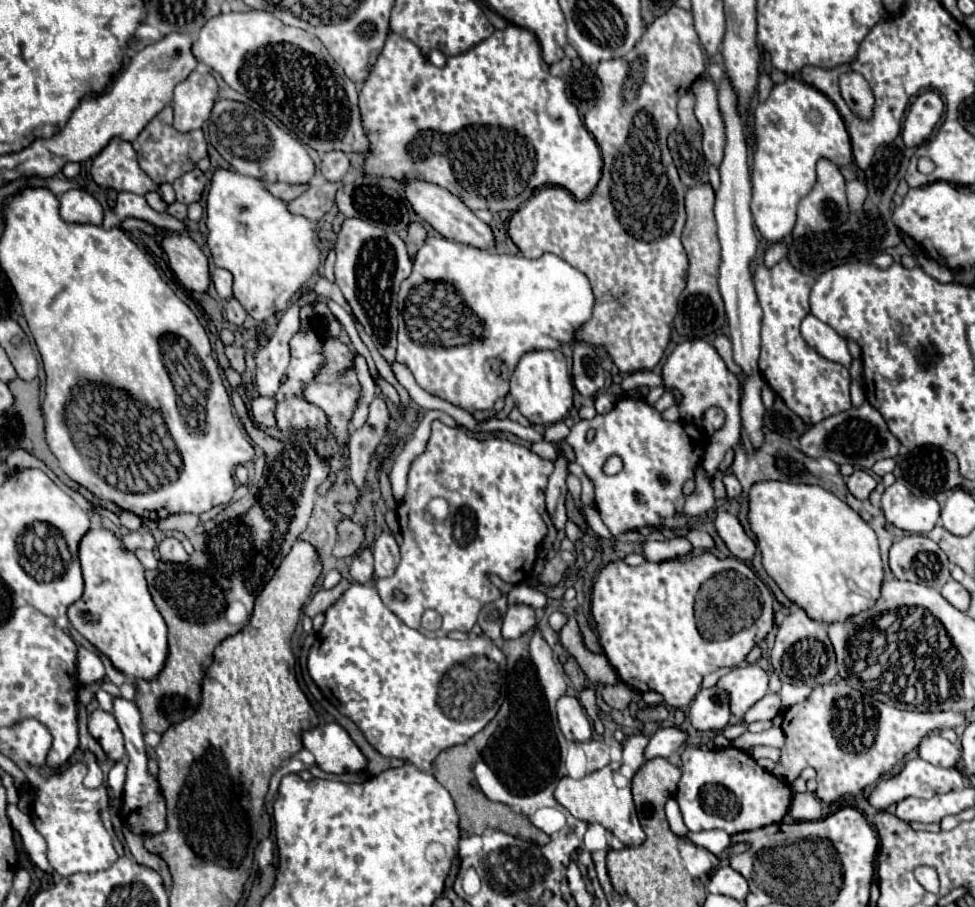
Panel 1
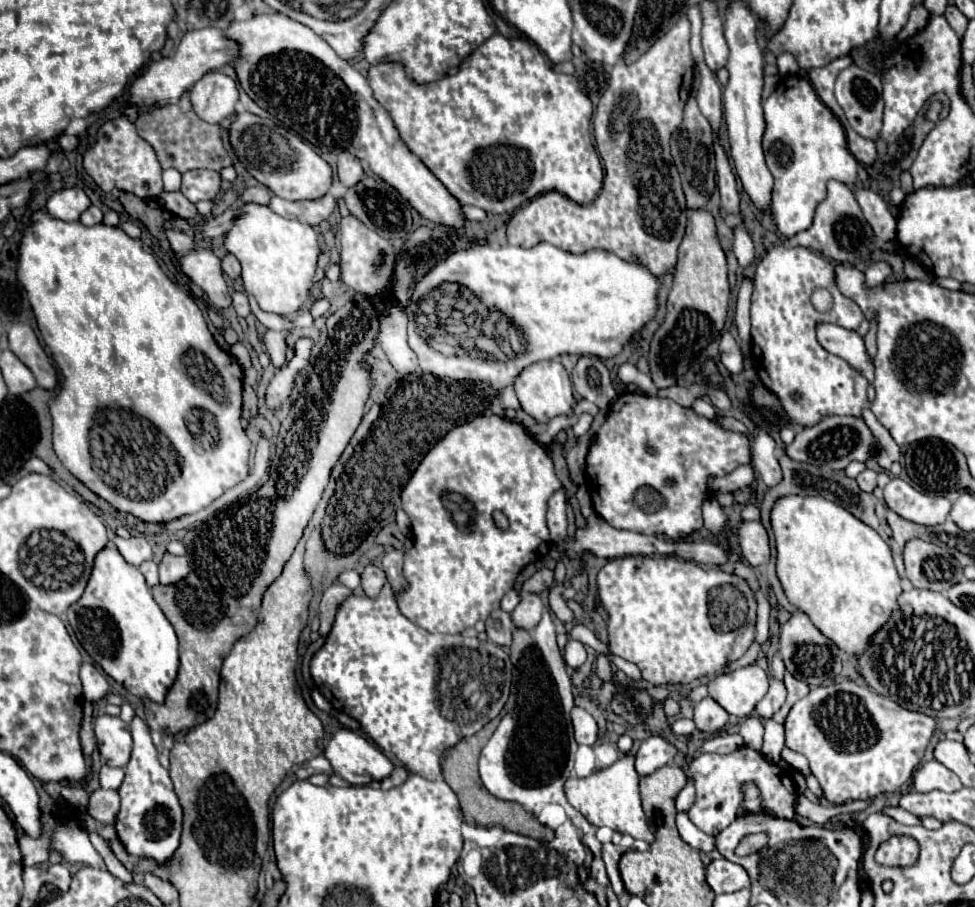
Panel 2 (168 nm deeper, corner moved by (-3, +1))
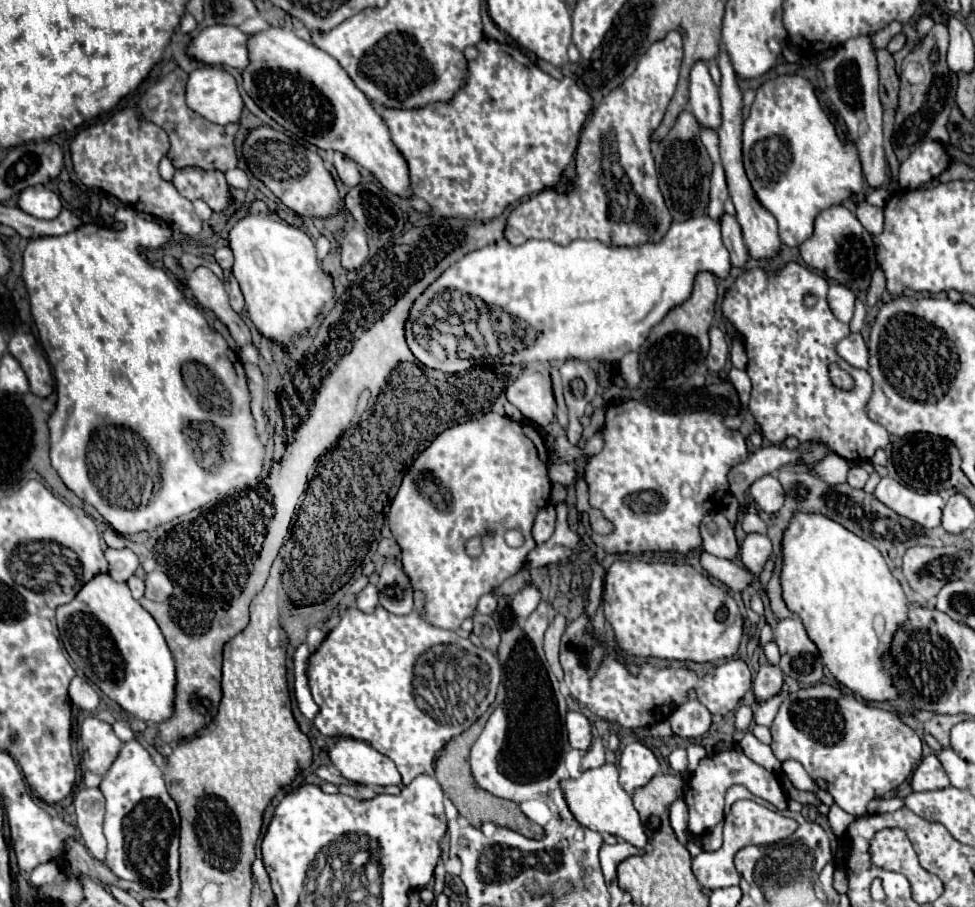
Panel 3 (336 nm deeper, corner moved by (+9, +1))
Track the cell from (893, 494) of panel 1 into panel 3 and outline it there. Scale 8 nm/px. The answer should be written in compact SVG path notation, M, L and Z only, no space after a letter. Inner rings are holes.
M881 478L875 488L875 498L899 516L909 518L923 528L937 528L941 524L941 510L945 500L939 494L919 494L901 486L893 478Z

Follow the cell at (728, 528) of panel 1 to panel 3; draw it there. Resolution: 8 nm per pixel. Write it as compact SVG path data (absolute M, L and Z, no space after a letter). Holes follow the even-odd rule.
M747 534L741 544L741 560L753 574L761 574L765 562L771 558L771 540L763 534Z

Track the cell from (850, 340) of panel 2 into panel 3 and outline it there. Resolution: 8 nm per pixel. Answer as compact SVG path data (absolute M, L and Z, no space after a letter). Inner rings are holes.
M849 334L837 344L837 352L841 358L845 358L851 366L855 368L869 368L869 354L867 354L867 344L861 334Z

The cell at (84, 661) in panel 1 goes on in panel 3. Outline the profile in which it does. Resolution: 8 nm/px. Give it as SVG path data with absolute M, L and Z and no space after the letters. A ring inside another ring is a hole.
M75 676L69 684L69 698L77 708L87 710L87 712L93 712L99 706L97 692L79 676Z

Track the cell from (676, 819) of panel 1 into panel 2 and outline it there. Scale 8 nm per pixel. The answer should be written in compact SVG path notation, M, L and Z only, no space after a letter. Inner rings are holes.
M687 784L687 786L679 792L679 796L677 796L677 800L675 800L677 812L687 812L687 810L691 808L691 804L693 804L693 796L695 796L693 784Z

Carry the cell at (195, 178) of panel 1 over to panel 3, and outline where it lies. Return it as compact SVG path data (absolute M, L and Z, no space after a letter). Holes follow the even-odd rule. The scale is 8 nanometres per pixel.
M187 166L175 172L173 184L181 196L195 200L205 200L213 212L223 212L233 206L233 192L227 184L223 172L217 170L201 170L195 166Z

